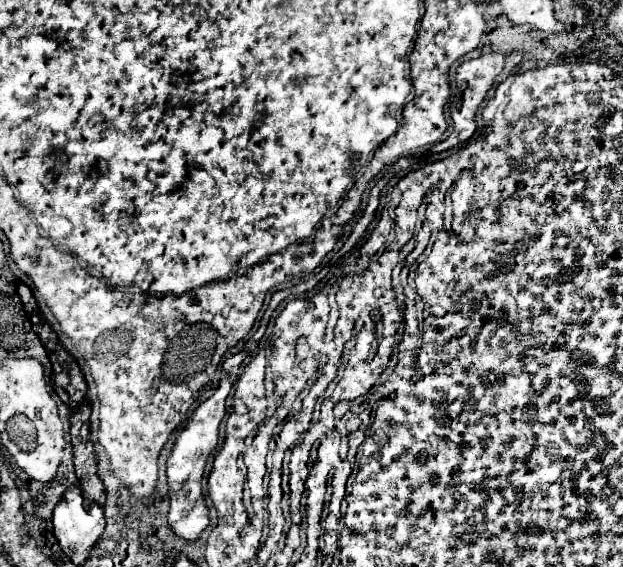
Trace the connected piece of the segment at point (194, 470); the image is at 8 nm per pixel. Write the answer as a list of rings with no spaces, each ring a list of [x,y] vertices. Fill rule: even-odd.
[[[242,350],[236,356],[230,356],[228,360],[224,360],[222,364],[222,376],[220,376],[220,386],[218,390],[212,394],[212,398],[208,398],[206,402],[202,402],[196,412],[190,416],[188,424],[180,430],[174,448],[172,448],[172,456],[168,458],[166,466],[168,466],[168,486],[170,486],[170,512],[168,512],[168,524],[172,528],[172,532],[182,538],[182,540],[198,540],[198,536],[206,530],[206,526],[210,524],[210,516],[208,516],[208,506],[204,502],[204,494],[202,494],[202,474],[204,474],[204,466],[208,456],[214,452],[216,444],[218,444],[218,426],[226,414],[226,398],[232,390],[232,384],[238,380],[238,372],[240,372],[240,364],[242,360],[248,356],[246,350]]]

